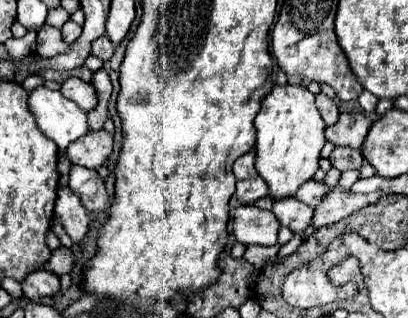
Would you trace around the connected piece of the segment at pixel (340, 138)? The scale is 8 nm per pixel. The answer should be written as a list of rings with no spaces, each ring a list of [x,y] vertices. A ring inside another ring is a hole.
[[[340,113],[338,121],[326,127],[326,139],[334,145],[358,149],[370,129],[370,119],[364,113]]]

